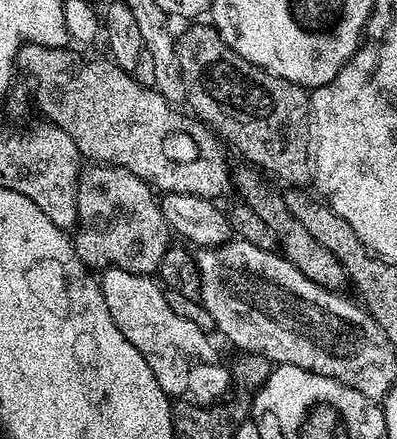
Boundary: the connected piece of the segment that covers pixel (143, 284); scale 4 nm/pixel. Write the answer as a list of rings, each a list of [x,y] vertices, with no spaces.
[[[111,266],[108,270],[102,271],[98,283],[99,291],[104,296],[105,308],[109,308],[109,316],[113,316],[113,324],[117,324],[121,336],[125,336],[125,340],[129,340],[129,344],[133,344],[133,348],[141,352],[145,364],[149,364],[157,384],[166,392],[168,398],[185,400],[183,390],[169,392],[173,390],[171,352],[209,352],[209,348],[199,350],[199,346],[205,344],[197,344],[204,342],[208,335],[201,328],[197,328],[197,324],[189,324],[189,320],[182,319],[181,316],[177,316],[177,312],[173,312],[173,308],[169,308],[164,287],[154,277],[125,272]]]

